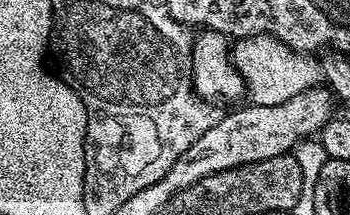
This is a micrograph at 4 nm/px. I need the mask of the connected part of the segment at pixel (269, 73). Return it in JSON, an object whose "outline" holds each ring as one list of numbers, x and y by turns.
{"outline":[[270,34,238,39,232,45,230,58,244,78,248,101,255,105,285,104,306,90,314,89,325,78,316,57,293,50]]}

